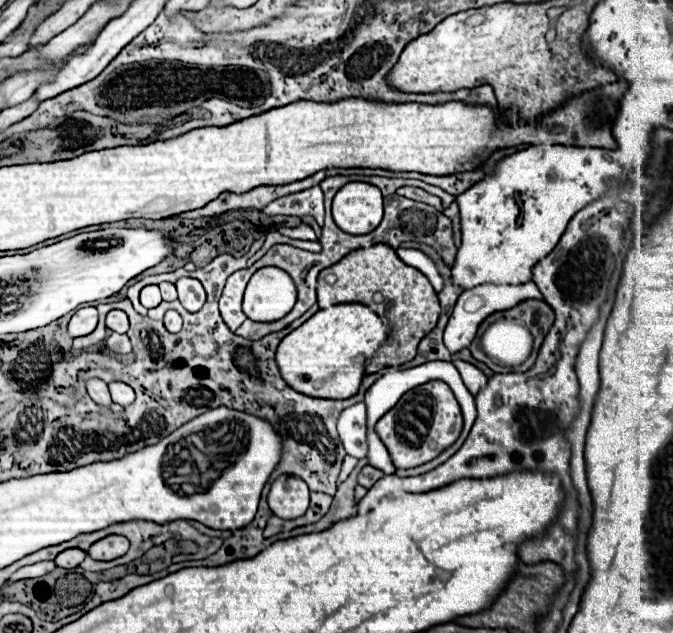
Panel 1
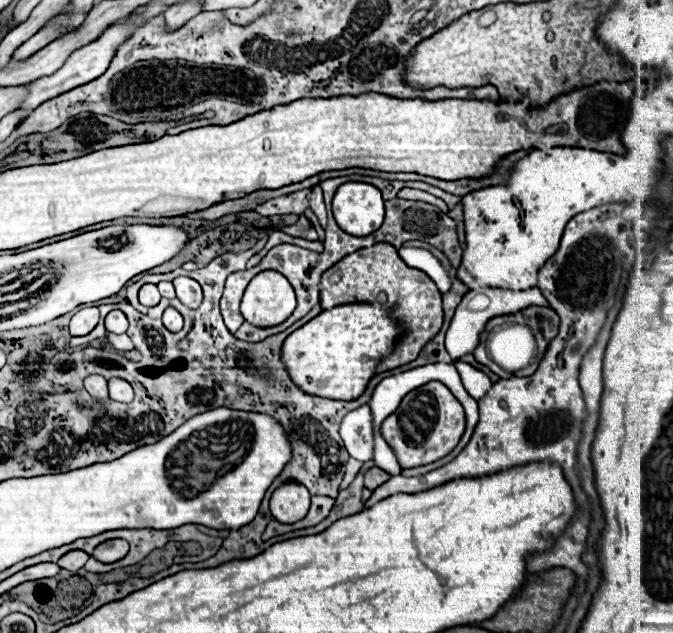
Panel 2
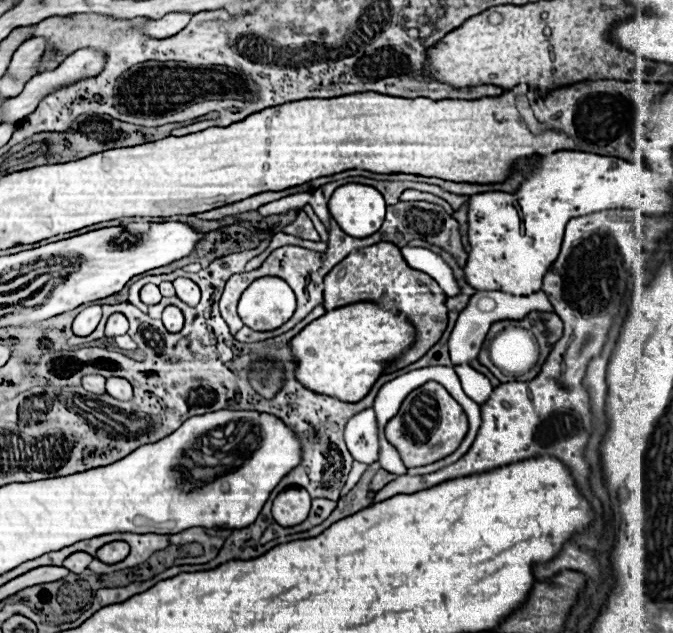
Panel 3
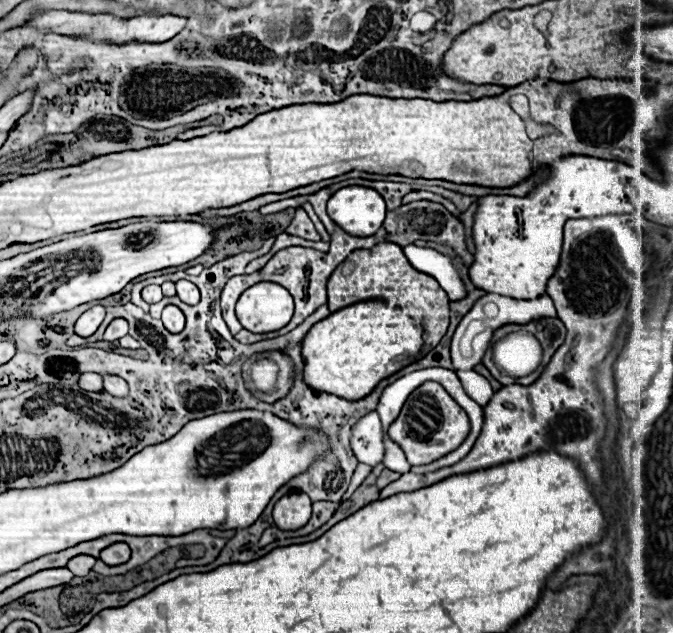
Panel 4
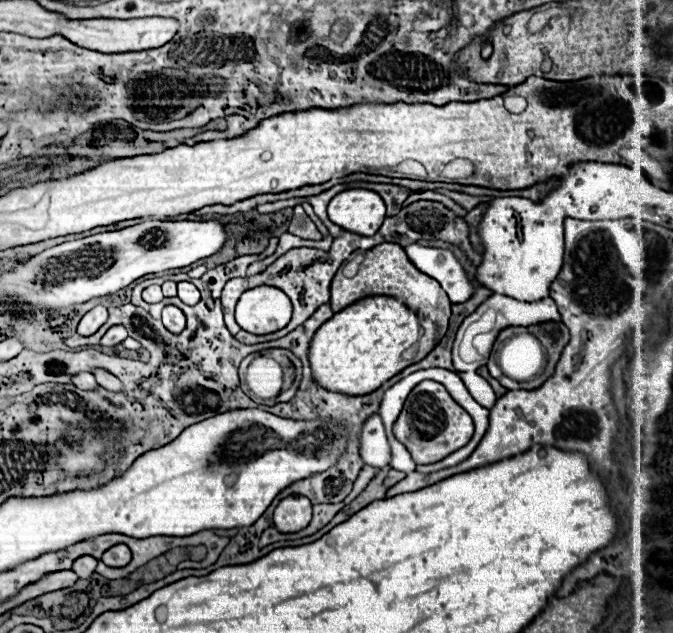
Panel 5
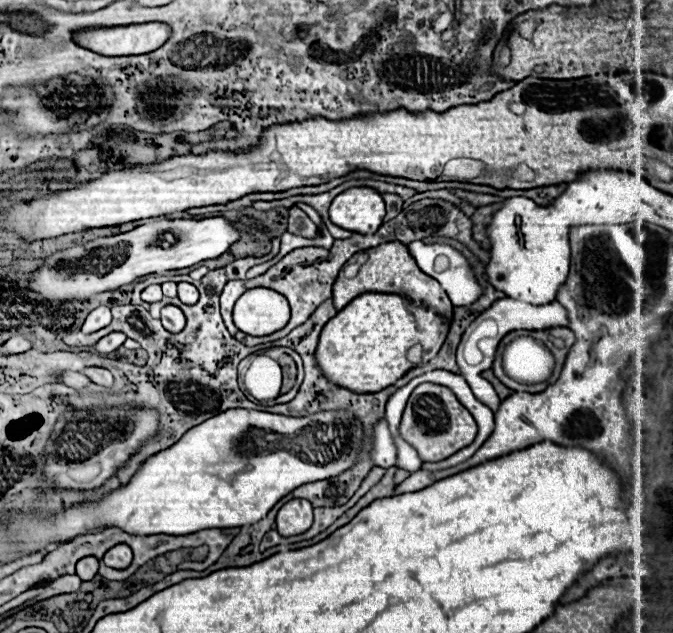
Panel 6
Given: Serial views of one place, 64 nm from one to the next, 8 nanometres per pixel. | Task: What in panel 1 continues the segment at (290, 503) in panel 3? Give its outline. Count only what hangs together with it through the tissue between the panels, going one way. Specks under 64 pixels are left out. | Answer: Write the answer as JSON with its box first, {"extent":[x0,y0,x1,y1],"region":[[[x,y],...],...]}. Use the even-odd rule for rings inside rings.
{"extent":[268,476,310,520],"region":[[[280,476],[268,494],[268,504],[274,516],[282,520],[294,520],[304,516],[310,502],[310,490],[306,482],[296,476]]]}

